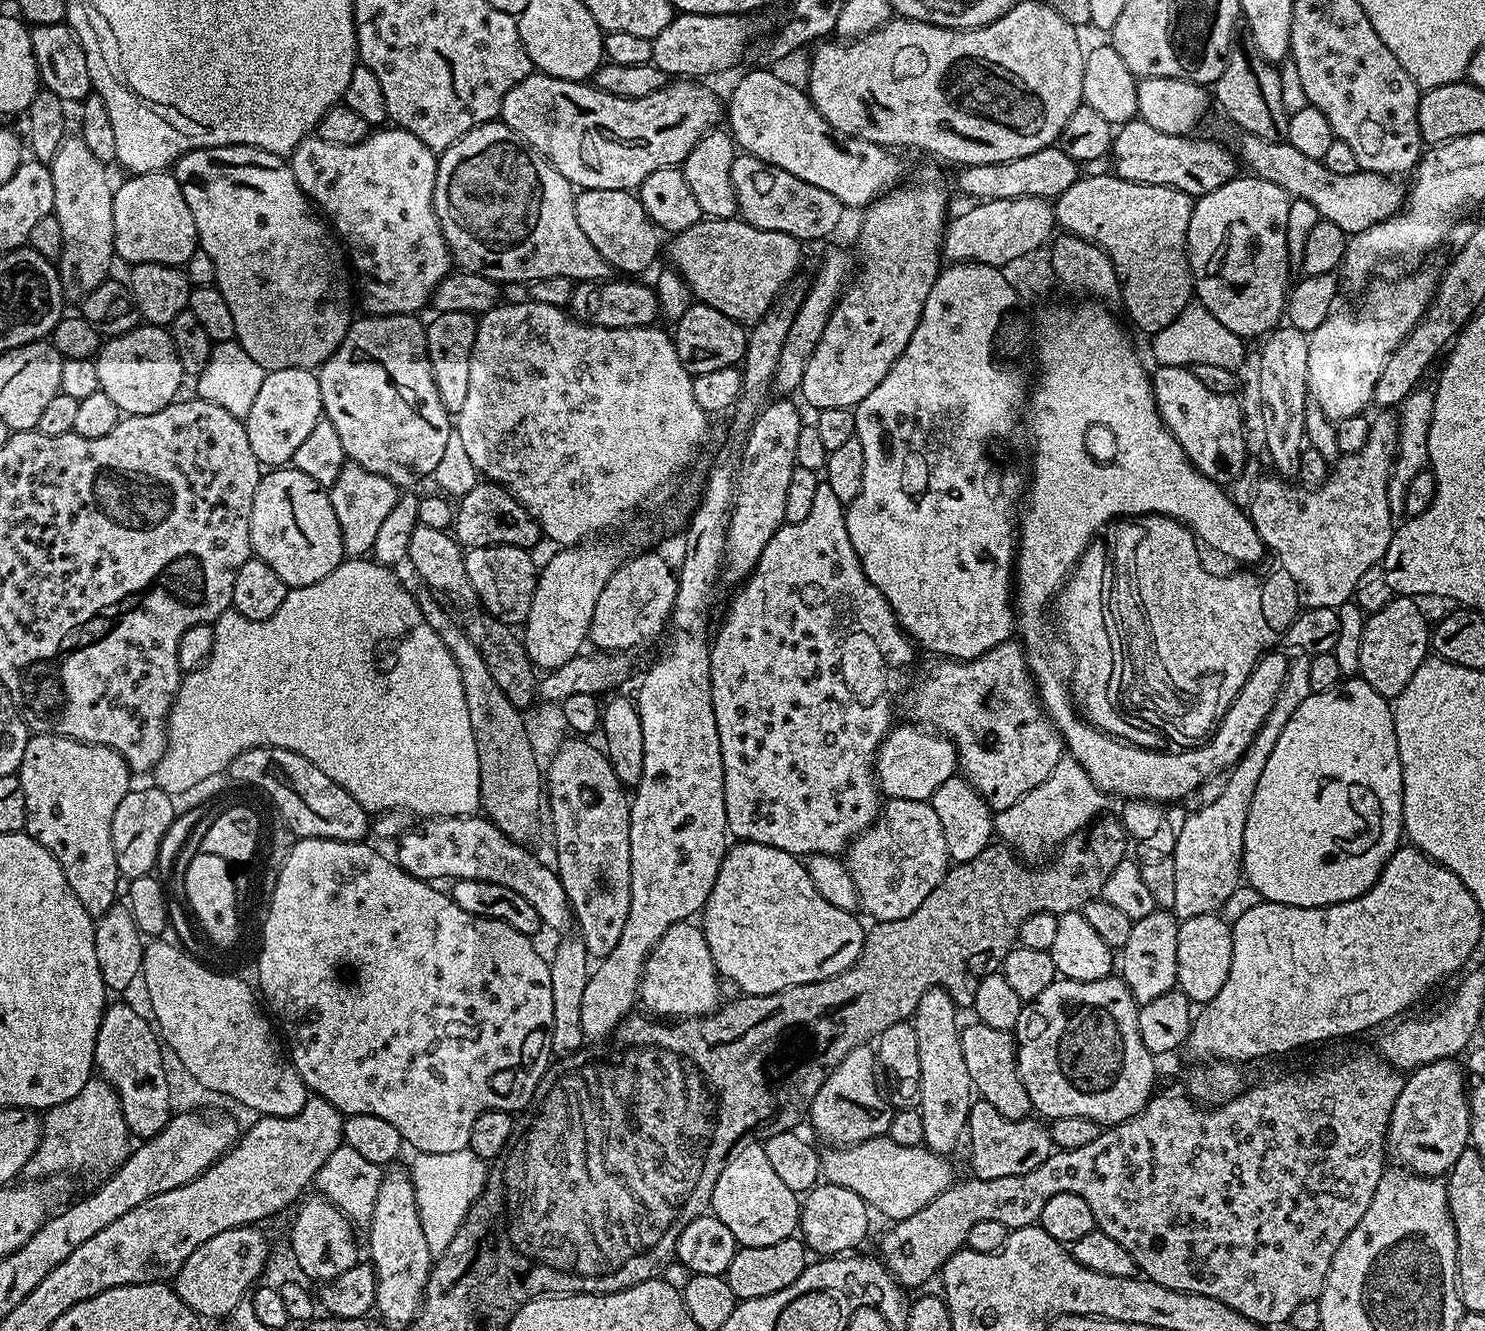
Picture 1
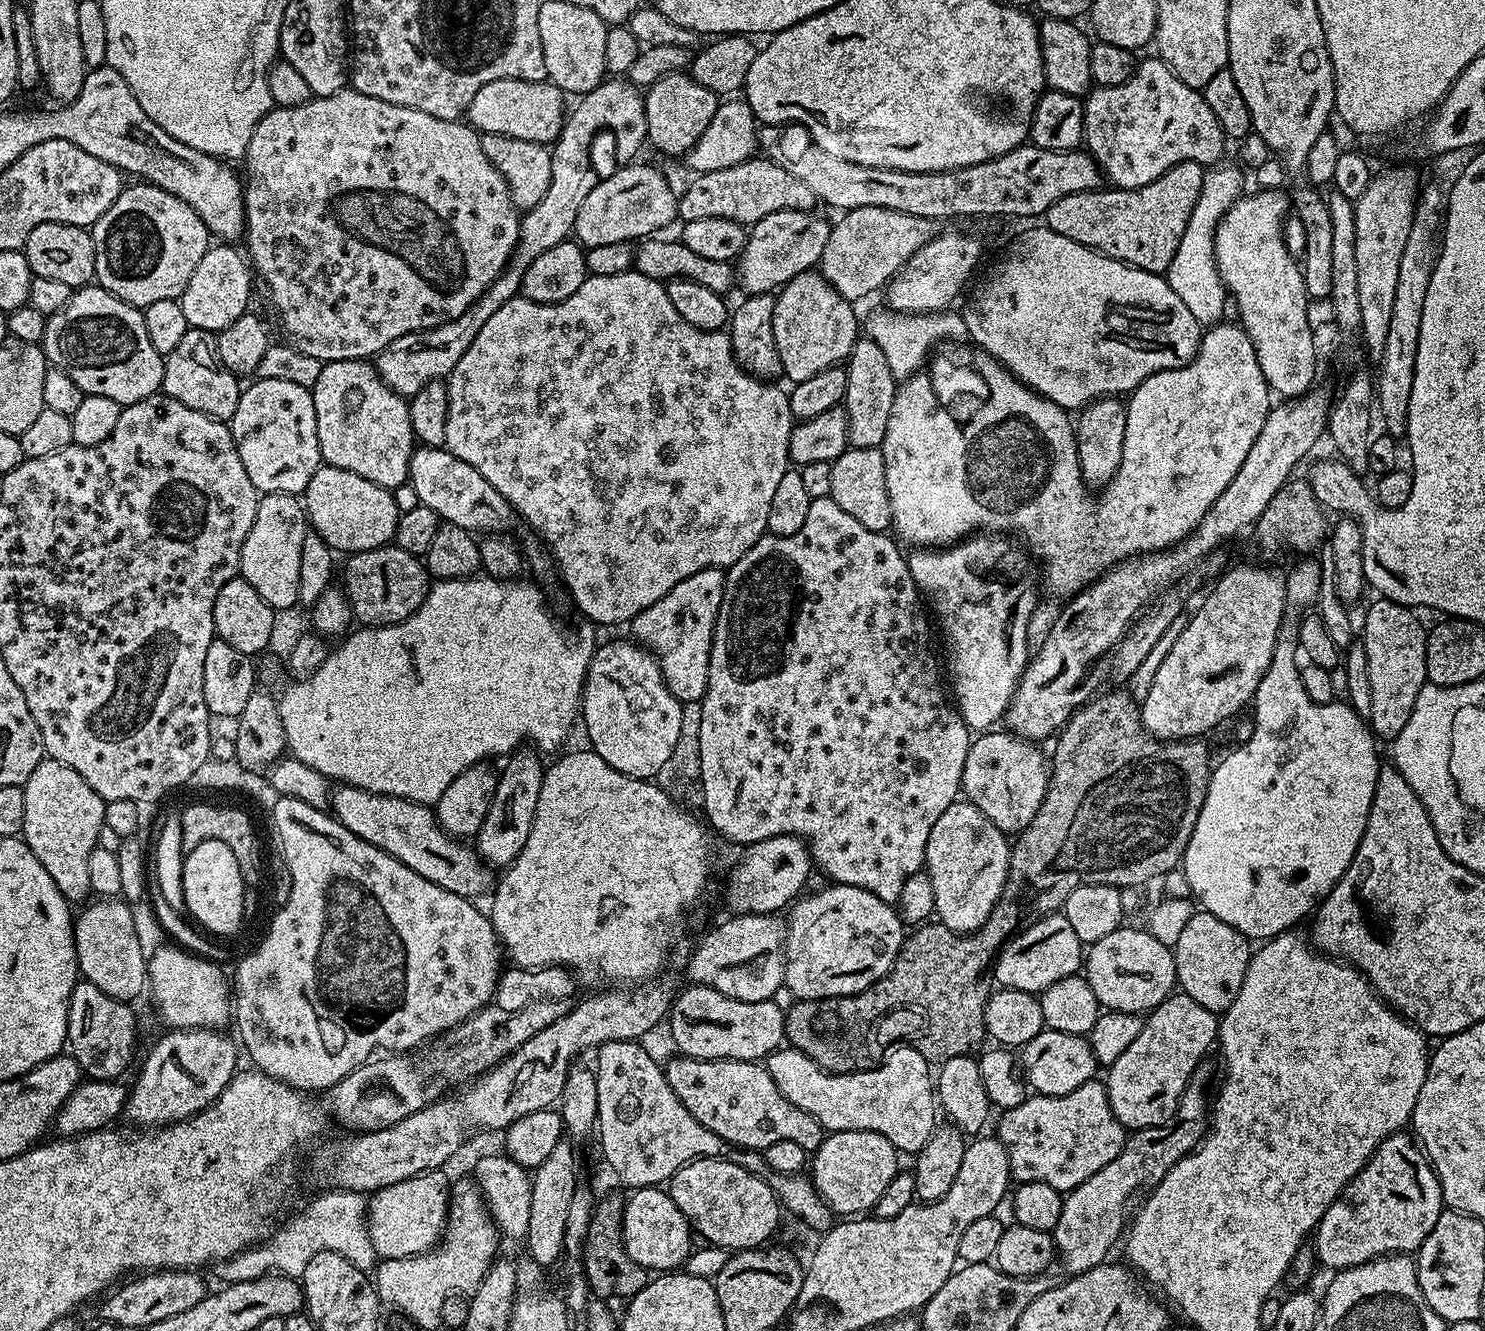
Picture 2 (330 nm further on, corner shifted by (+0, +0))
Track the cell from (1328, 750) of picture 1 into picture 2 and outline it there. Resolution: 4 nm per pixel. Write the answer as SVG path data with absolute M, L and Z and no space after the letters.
M1280 636L1274 646L1274 654L1262 682L1258 682L1258 690L1254 697L1256 721L1252 724L1252 733L1248 741L1241 748L1236 748L1224 761L1212 769L1212 776L1208 780L1206 802L1202 806L1202 814L1198 814L1198 822L1194 826L1194 834L1184 851L1182 867L1186 874L1186 882L1190 882L1190 890L1195 903L1203 911L1214 914L1214 918L1222 918L1234 930L1238 930L1249 941L1263 942L1283 932L1295 929L1296 923L1305 916L1311 917L1317 907L1334 890L1334 886L1346 874L1354 854L1358 850L1358 842L1362 842L1362 834L1366 830L1366 822L1370 814L1370 806L1374 802L1374 790L1380 777L1382 761L1376 753L1377 737L1366 723L1365 717L1359 716L1346 702L1319 704L1306 694L1306 689L1300 681L1301 665L1298 660L1298 637Z

